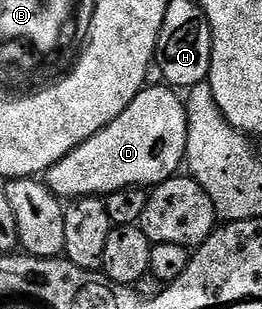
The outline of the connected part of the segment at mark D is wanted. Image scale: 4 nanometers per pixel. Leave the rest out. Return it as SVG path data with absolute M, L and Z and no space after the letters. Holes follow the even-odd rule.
M168 86L142 88L139 95L99 134L87 138L67 158L43 174L43 182L62 202L85 196L104 198L124 188L152 189L178 175L186 163L187 114L185 101ZM178 96L178 97L177 97Z

